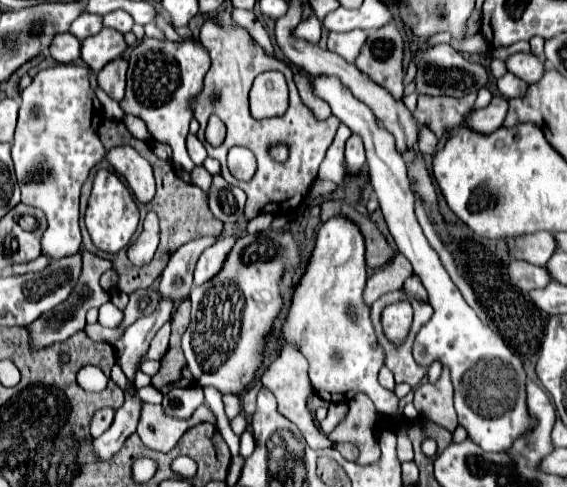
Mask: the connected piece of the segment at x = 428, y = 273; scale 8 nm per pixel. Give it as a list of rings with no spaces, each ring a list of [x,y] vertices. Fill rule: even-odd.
[[[308,75],[312,93],[324,99],[332,113],[360,135],[366,147],[366,159],[370,167],[370,183],[380,201],[380,209],[388,223],[388,229],[396,241],[400,253],[412,263],[414,273],[420,277],[422,285],[428,291],[428,303],[434,309],[434,315],[414,339],[414,359],[422,367],[430,367],[434,361],[440,361],[450,369],[450,379],[454,385],[454,409],[458,413],[458,423],[466,429],[468,439],[478,447],[490,453],[502,453],[510,445],[530,433],[536,421],[526,409],[526,371],[518,355],[510,351],[500,335],[496,335],[486,323],[480,321],[476,311],[464,301],[462,293],[446,273],[438,253],[426,241],[422,227],[414,215],[414,195],[410,181],[404,169],[402,155],[396,151],[394,137],[376,125],[376,117],[368,105],[352,97],[350,89],[342,85],[338,77]]]

